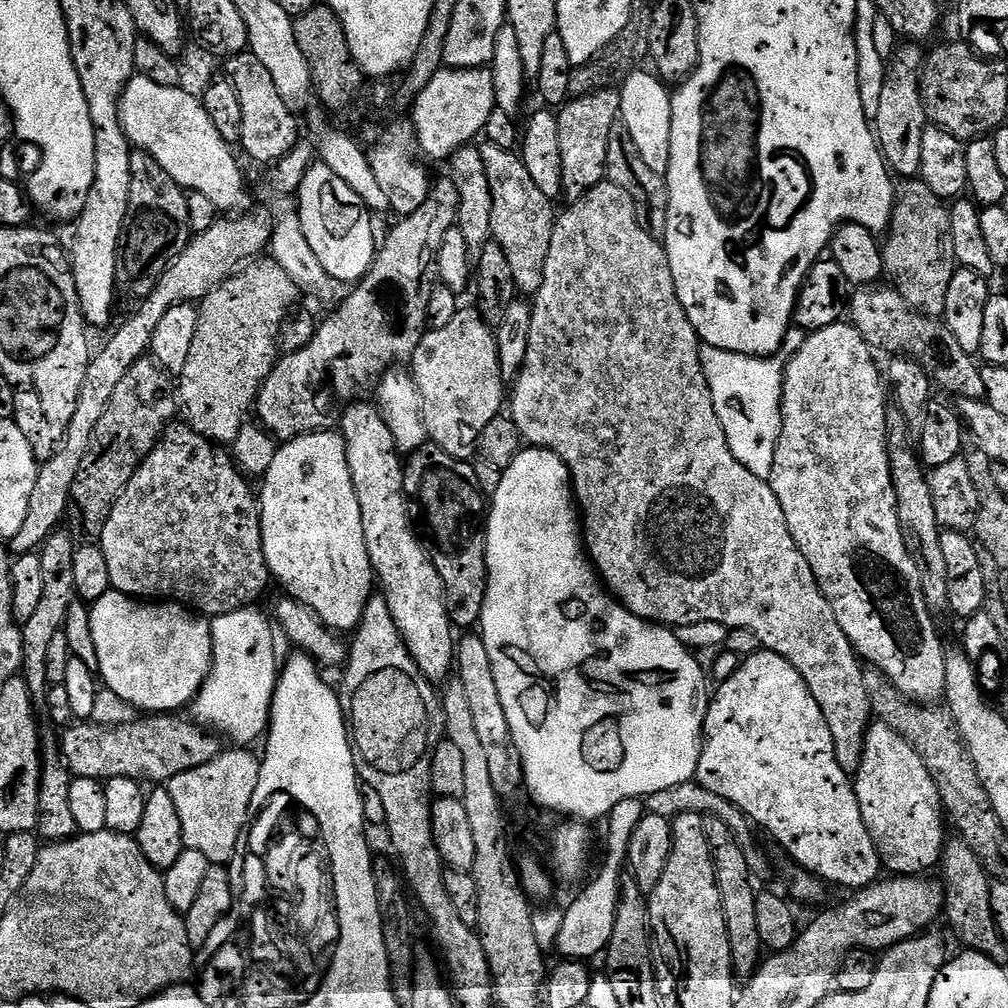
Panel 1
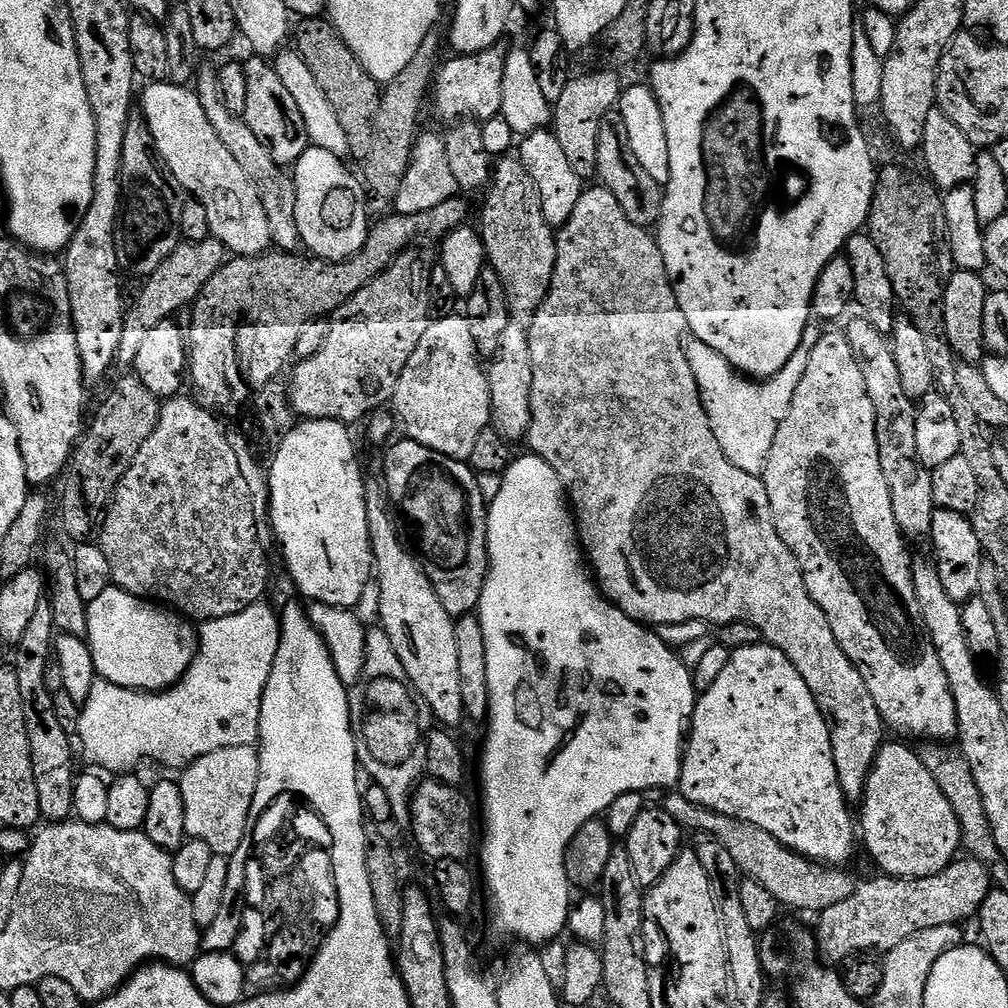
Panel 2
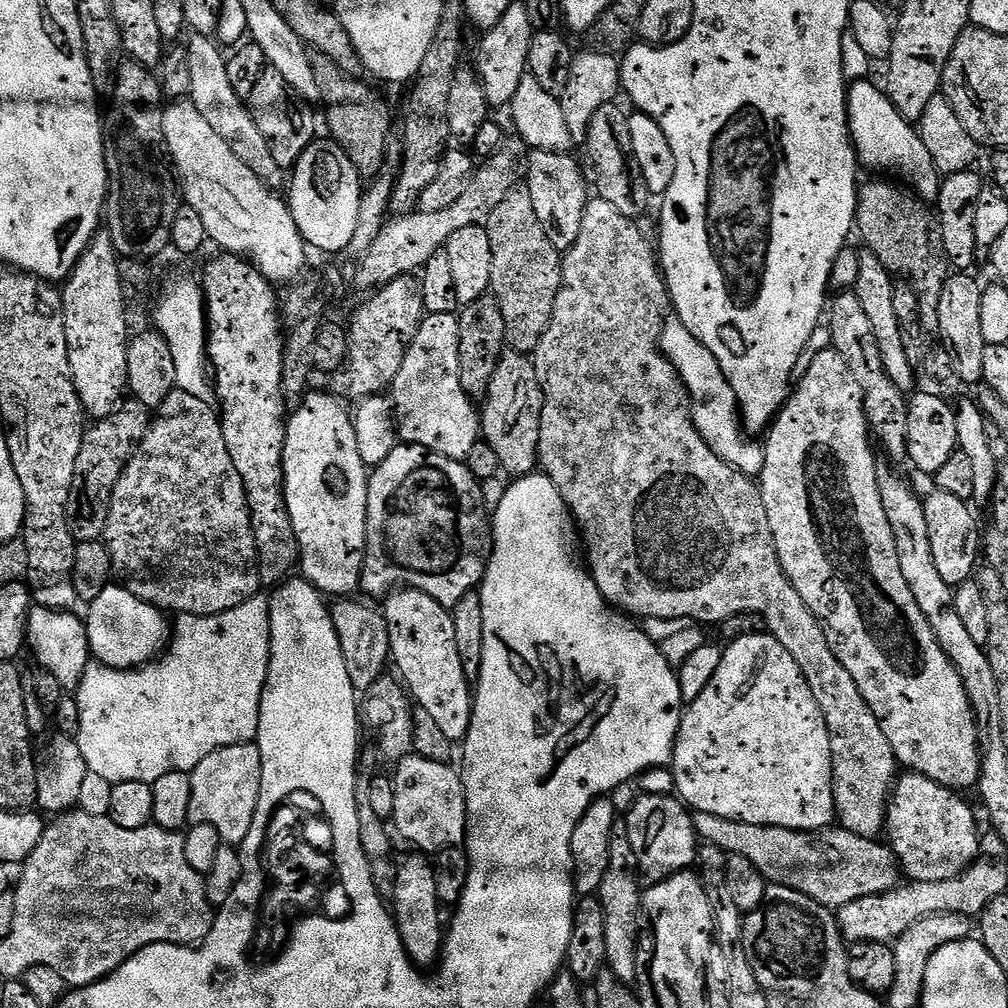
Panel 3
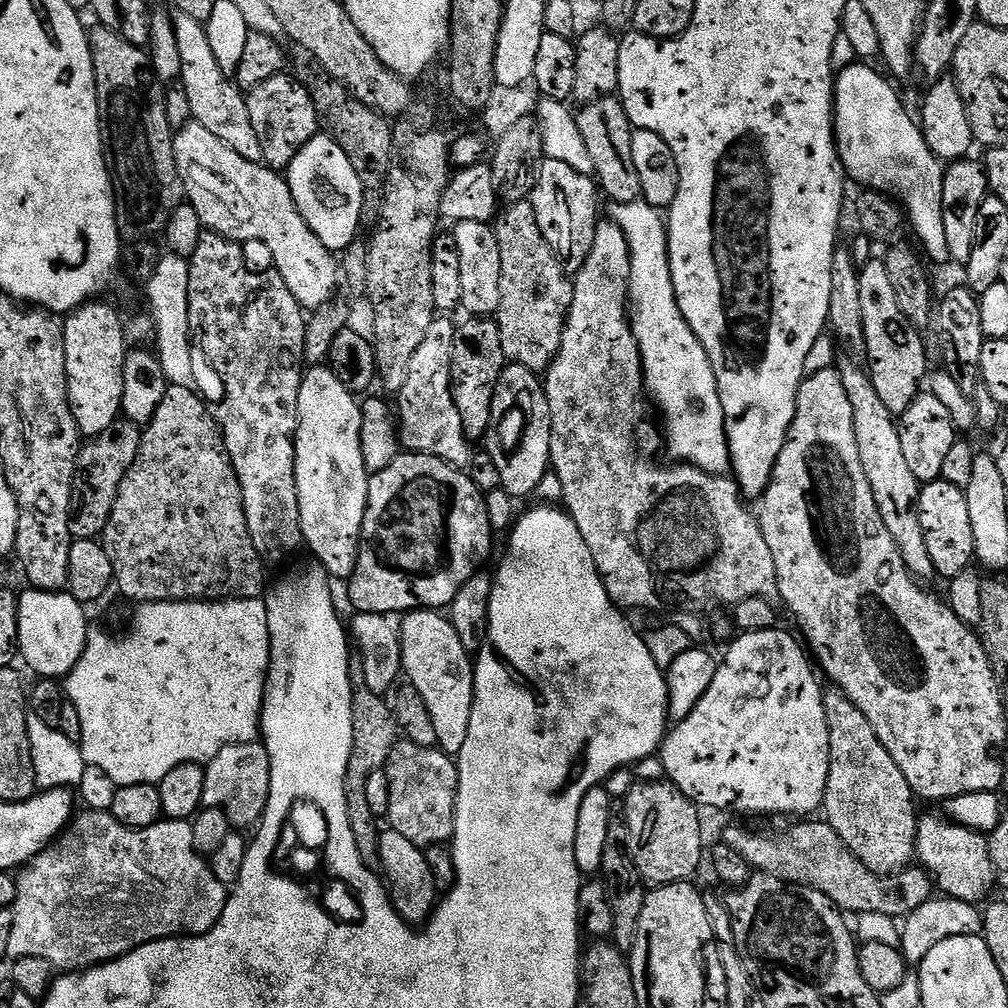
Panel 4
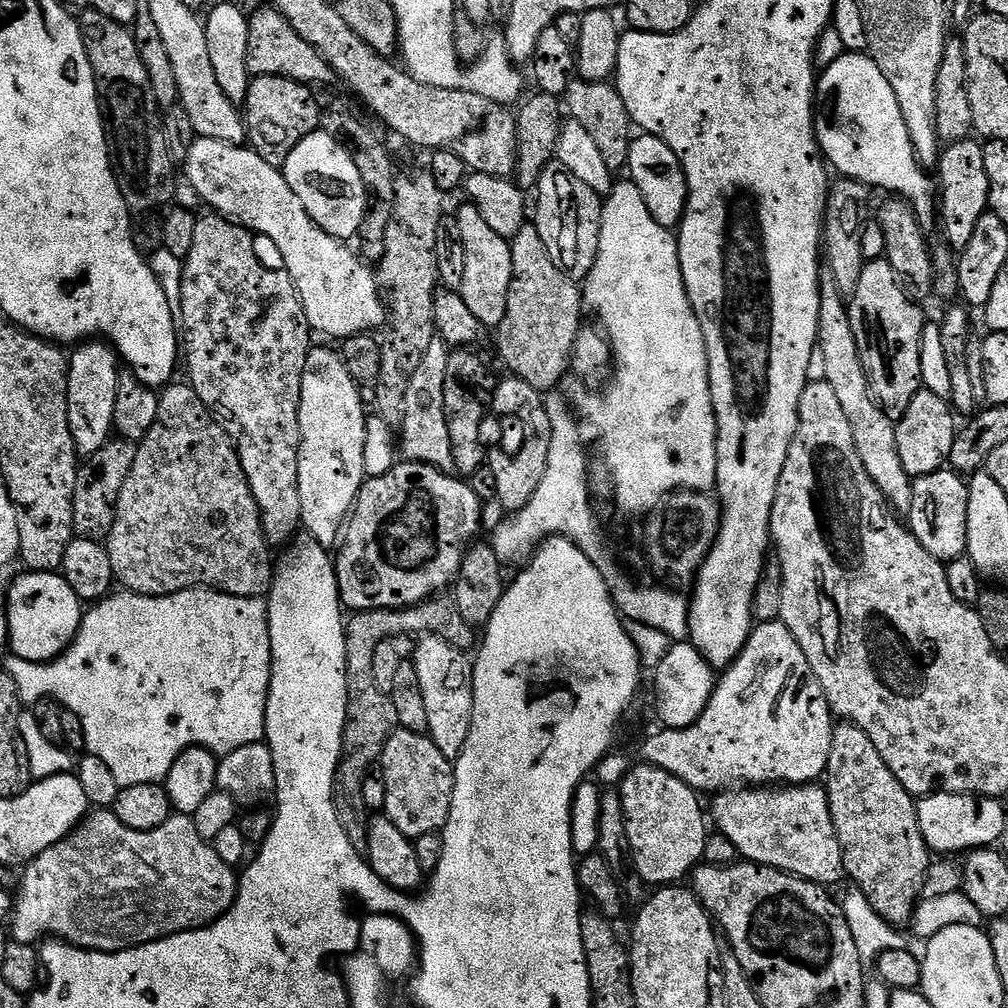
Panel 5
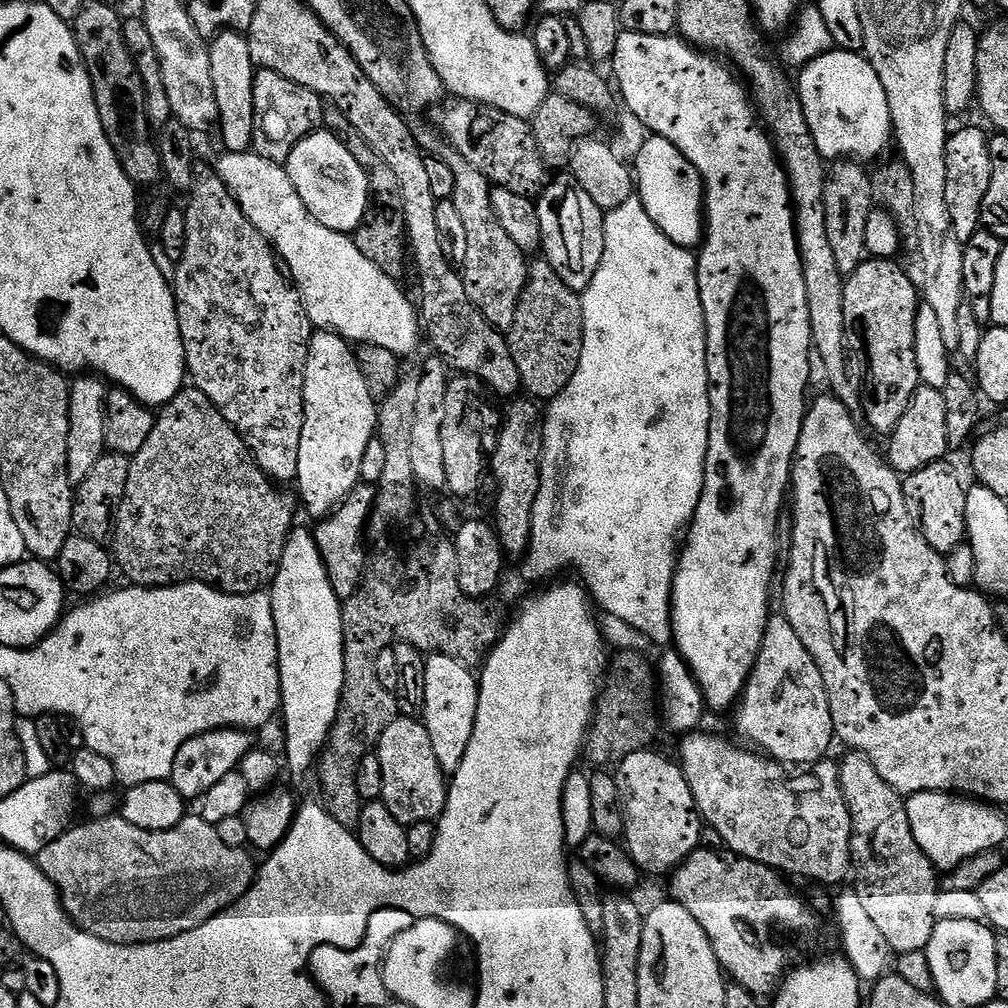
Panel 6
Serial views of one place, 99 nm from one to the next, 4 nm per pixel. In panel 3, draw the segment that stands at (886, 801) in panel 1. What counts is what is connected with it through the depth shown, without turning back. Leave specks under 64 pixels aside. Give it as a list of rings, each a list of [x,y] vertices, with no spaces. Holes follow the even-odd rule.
[[[905,771],[903,775],[897,779],[892,795],[888,802],[888,823],[886,825],[886,840],[892,849],[893,857],[897,864],[900,865],[903,875],[912,882],[946,882],[946,878],[954,878],[961,876],[966,869],[974,863],[976,857],[980,855],[980,842],[982,839],[982,832],[976,829],[976,816],[972,813],[972,808],[963,800],[959,791],[942,786],[938,782],[934,782],[930,778],[926,778],[917,772]]]

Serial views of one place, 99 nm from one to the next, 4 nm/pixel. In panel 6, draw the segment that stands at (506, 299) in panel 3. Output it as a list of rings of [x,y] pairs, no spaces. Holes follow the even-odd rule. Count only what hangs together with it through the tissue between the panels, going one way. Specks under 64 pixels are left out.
[[[536,259],[531,261],[528,281],[522,290],[514,322],[506,329],[506,339],[518,366],[523,391],[533,401],[550,402],[566,390],[570,378],[574,378],[574,370],[578,370],[584,341],[584,315],[581,293],[570,290],[547,260]]]

